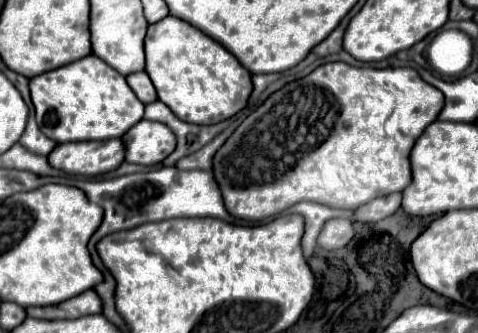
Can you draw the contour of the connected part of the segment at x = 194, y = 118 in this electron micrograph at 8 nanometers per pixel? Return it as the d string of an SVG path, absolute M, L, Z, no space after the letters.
M167 16L157 24L151 24L145 38L147 68L159 100L171 108L171 112L191 124L217 124L247 106L253 92L251 72L245 70L229 50L217 40L209 38L195 26L175 16Z

